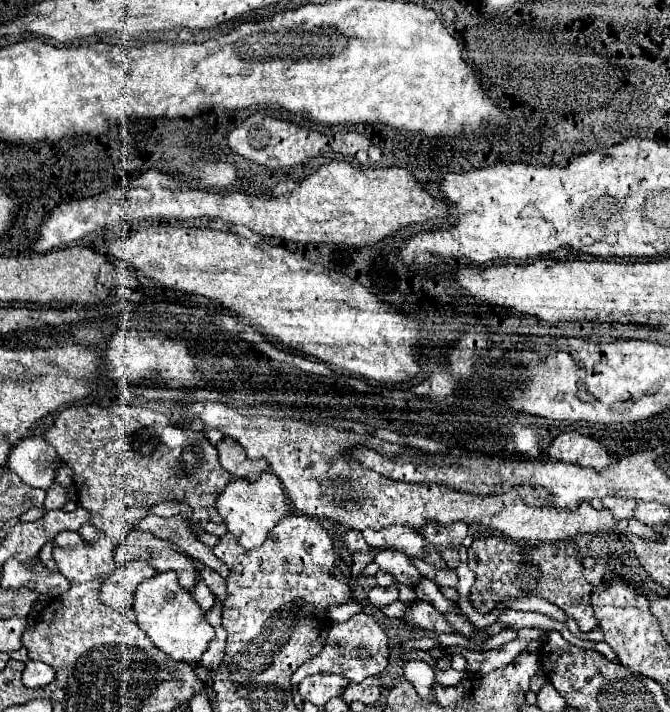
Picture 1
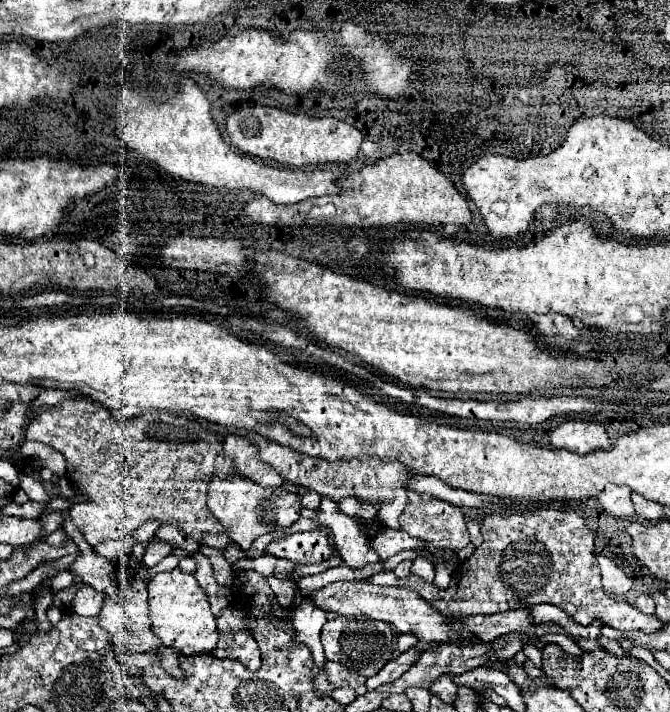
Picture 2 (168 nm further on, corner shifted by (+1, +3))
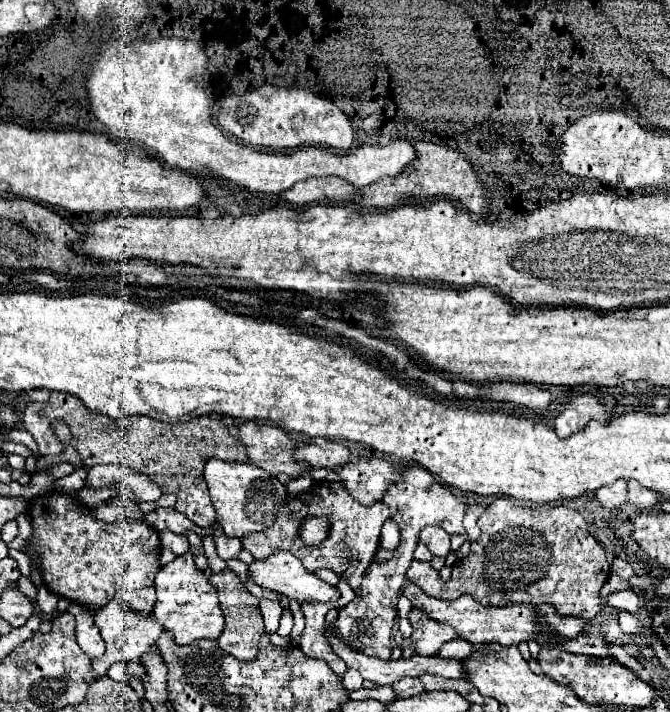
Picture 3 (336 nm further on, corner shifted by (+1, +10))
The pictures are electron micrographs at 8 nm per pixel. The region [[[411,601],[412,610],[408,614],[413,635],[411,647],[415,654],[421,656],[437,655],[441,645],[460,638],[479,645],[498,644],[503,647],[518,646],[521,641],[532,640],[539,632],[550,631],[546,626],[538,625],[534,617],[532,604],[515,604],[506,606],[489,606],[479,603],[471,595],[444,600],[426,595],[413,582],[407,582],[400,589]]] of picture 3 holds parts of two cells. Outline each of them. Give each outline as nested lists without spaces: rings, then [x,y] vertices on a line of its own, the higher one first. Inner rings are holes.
[[[407,582],[400,589],[407,599],[411,601],[412,609],[424,613],[441,625],[448,625],[456,632],[460,639],[479,645],[498,644],[503,647],[518,646],[521,641],[532,640],[539,632],[550,631],[546,626],[538,625],[534,617],[532,604],[515,604],[506,606],[489,606],[479,603],[471,595],[444,600],[426,595],[420,587],[413,582]]]
[[[412,609],[408,617],[411,627],[413,627],[411,647],[415,649],[415,654],[421,656],[437,655],[443,643],[457,638],[455,630],[448,625],[441,625],[416,609]]]

